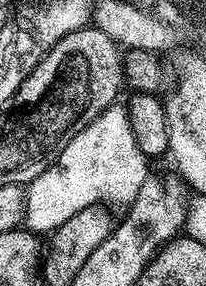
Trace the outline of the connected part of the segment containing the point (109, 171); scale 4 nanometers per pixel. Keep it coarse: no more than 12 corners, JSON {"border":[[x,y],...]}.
{"border":[[125,107],[105,108],[29,181],[25,227],[128,206],[148,175]]}

